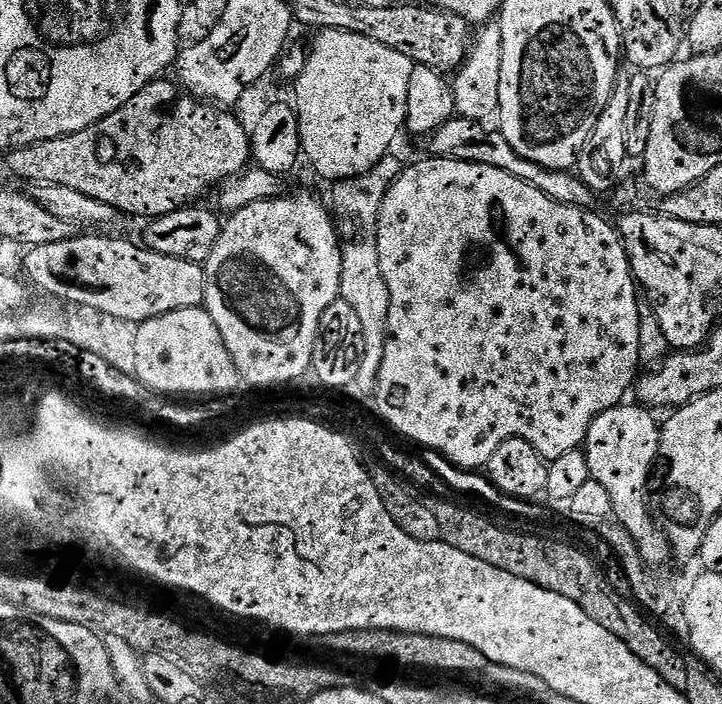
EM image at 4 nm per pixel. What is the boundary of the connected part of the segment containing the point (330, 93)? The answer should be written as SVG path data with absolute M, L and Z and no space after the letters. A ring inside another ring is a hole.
M325 28L315 33L316 41L304 58L304 68L295 77L297 122L300 124L300 146L303 159L312 163L312 168L328 182L348 179L370 171L385 155L390 152L400 128L405 127L408 111L406 98L410 88L410 74L414 67L406 54L374 42L362 34L346 30Z

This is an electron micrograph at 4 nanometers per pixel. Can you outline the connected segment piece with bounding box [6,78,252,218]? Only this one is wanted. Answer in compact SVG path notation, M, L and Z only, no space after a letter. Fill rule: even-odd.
M156 78L145 84L116 111L81 132L11 149L6 161L9 173L27 182L70 186L98 202L106 202L106 206L123 215L125 212L128 216L155 218L185 207L207 188L215 189L224 180L248 168L252 155L250 132L240 125L239 118L231 116L228 113L231 111L223 107L213 106L182 90L179 83L164 79Z

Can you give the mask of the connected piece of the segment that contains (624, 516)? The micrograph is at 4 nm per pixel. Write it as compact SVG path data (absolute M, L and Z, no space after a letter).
M621 402L615 408L606 410L594 418L594 422L588 428L588 433L582 445L584 460L588 463L587 475L593 480L602 482L606 494L610 494L612 511L629 530L630 535L637 543L638 550L648 566L653 564L664 564L670 560L670 549L668 537L665 536L663 527L658 523L657 517L648 509L648 496L644 491L648 488L648 475L652 472L652 463L660 456L660 429L661 425L651 416L653 413L647 407L639 403Z

